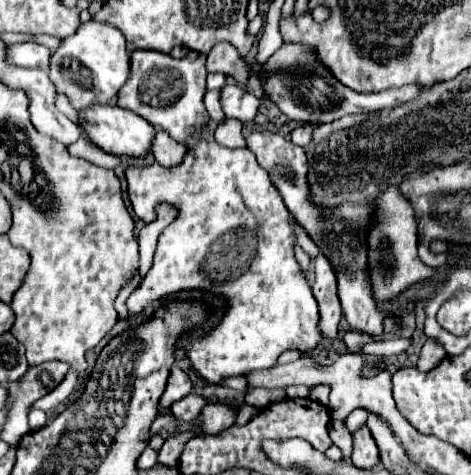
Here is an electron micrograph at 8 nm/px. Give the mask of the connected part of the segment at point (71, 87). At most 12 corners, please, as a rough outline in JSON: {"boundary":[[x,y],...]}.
{"boundary":[[96,20],[50,58],[80,110],[108,104],[130,74],[120,30]]}

